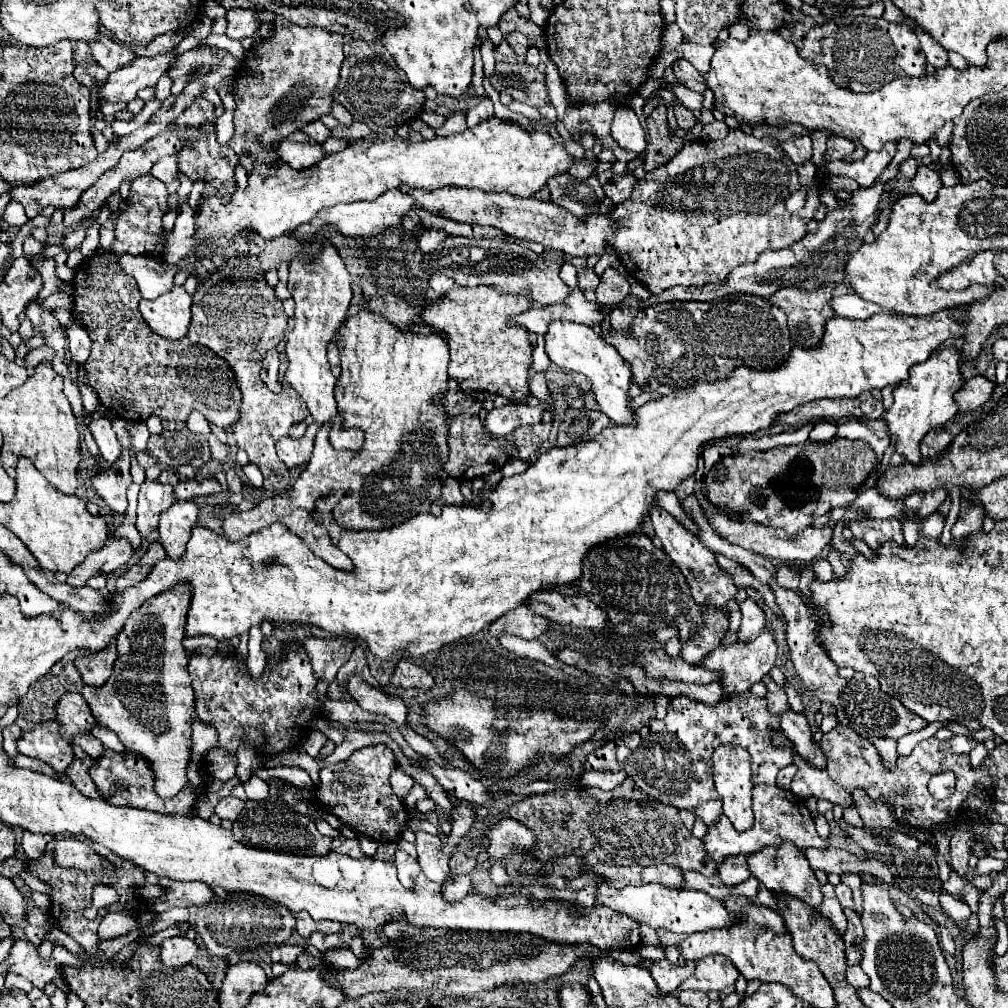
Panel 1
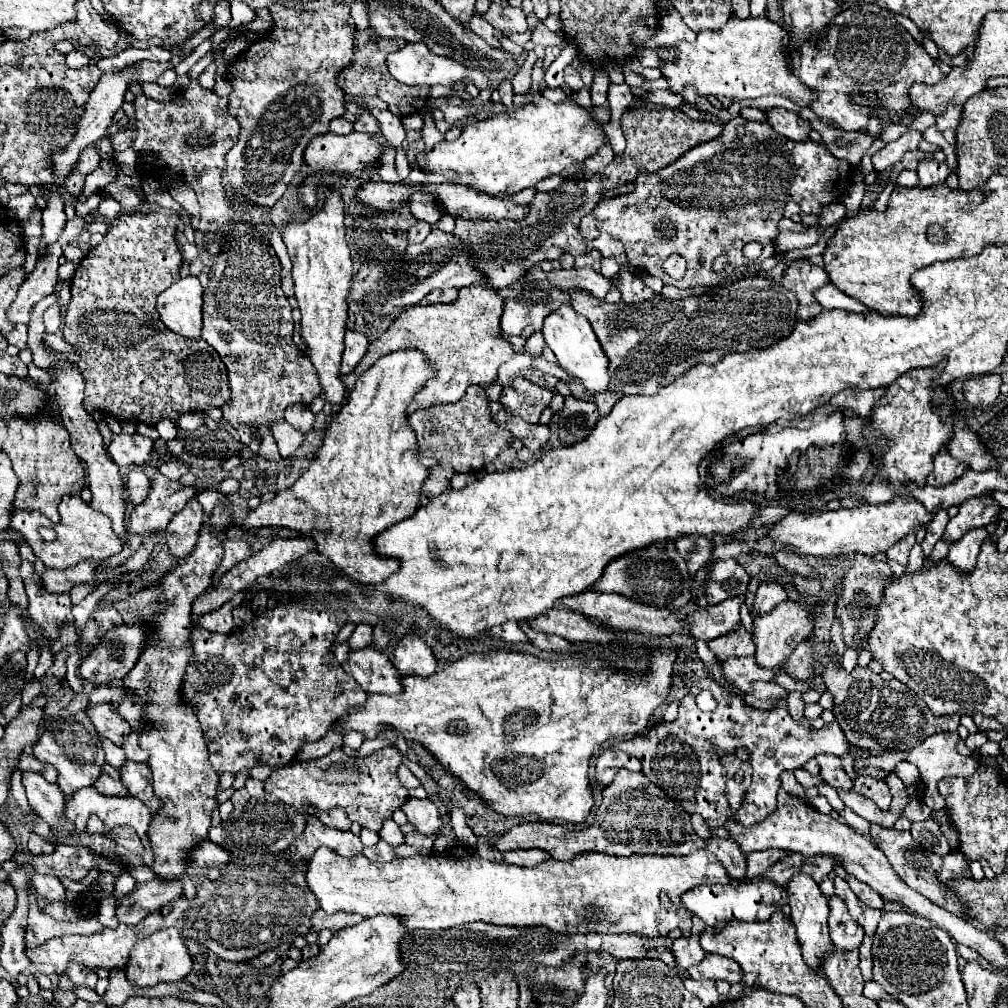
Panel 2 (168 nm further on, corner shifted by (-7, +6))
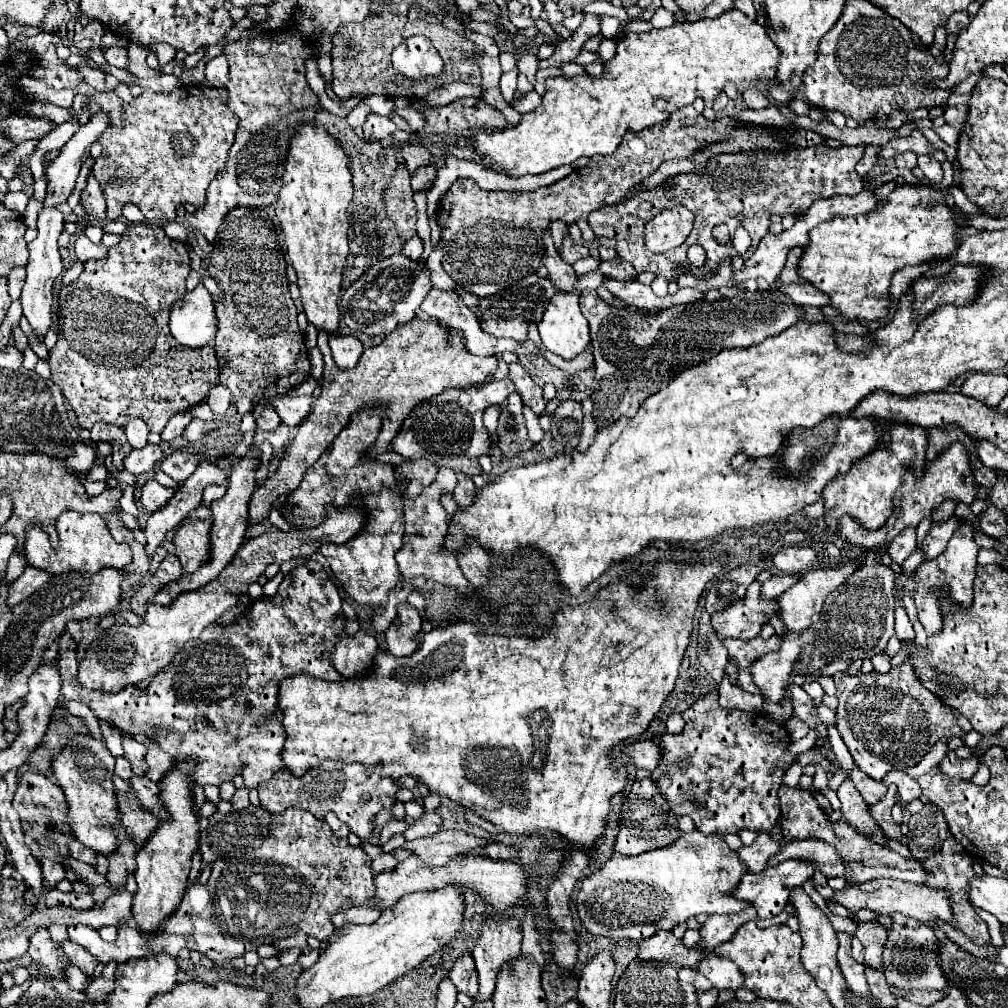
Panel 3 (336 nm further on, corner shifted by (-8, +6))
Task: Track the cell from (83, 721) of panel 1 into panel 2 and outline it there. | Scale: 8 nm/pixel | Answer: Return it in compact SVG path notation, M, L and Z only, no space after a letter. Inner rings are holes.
M113 704L93 706L89 710L89 718L101 736L109 738L113 744L123 748L123 738L131 734L131 726L127 726L127 722L123 722L123 718L119 718L119 714L115 714Z

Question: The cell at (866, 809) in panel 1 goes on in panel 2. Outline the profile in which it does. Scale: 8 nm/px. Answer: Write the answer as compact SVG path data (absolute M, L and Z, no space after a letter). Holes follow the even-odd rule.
M857 776L853 790L859 792L861 796L873 800L881 810L889 810L891 794L889 794L889 788L887 788L885 780L871 778L871 776Z

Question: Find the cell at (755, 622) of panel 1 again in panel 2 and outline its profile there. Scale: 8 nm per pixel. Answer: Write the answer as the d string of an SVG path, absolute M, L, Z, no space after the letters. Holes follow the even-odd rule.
M773 578L773 580L763 580L761 586L757 588L757 594L755 594L755 602L753 602L753 608L759 612L759 614L765 614L767 610L773 610L779 602L787 600L787 590Z

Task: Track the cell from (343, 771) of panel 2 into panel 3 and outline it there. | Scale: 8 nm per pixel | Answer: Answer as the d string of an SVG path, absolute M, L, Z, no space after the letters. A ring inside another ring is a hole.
M332 762L332 770L326 770L326 764L320 764L316 770L308 770L302 778L292 778L288 770L278 770L268 782L258 786L260 804L270 812L284 812L286 808L302 808L312 812L316 818L324 818L326 812L334 810L338 818L350 826L354 834L368 840L374 830L374 818L380 810L388 810L396 802L398 790L402 790L398 780L382 776L380 770L376 774L368 774L360 764ZM296 794L296 798L294 798ZM284 802L284 804L282 804Z

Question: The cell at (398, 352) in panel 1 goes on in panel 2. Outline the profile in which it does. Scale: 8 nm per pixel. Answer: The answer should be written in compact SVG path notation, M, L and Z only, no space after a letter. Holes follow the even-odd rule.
M399 350L387 354L385 358L379 358L375 366L359 376L347 404L342 406L339 414L333 416L325 432L323 446L319 448L315 460L309 464L309 470L303 472L291 488L279 492L271 502L265 502L257 510L251 510L243 526L289 528L299 534L315 536L317 552L327 556L343 574L359 584L379 584L395 574L399 570L399 562L395 558L377 554L373 548L373 540L377 534L385 532L393 524L413 516L419 506L421 486L427 478L427 468L417 460L415 436L407 426L407 406L411 404L413 394L423 388L423 382L427 382L429 376L431 366L425 366L425 358L423 354L419 354L419 350Z

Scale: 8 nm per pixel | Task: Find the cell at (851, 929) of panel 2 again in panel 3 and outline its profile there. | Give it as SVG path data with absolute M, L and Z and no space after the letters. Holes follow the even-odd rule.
M838 932L838 942L840 942L838 962L840 962L848 988L860 996L870 996L866 986L866 976L864 976L864 966L852 958L852 938L854 936L848 932Z

